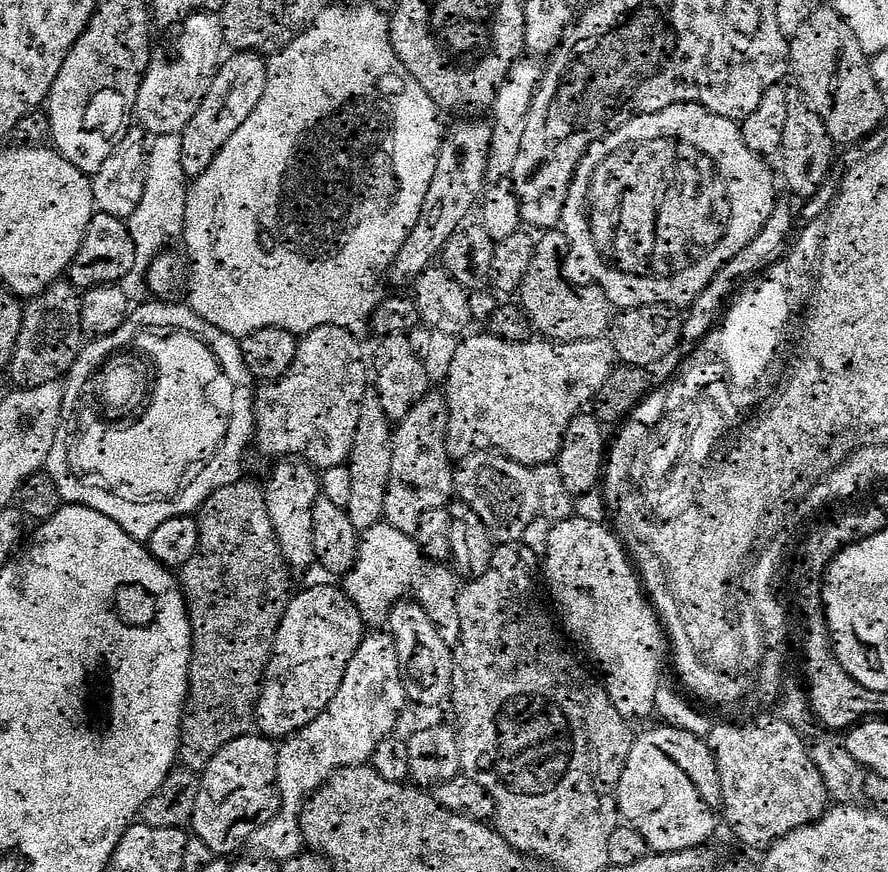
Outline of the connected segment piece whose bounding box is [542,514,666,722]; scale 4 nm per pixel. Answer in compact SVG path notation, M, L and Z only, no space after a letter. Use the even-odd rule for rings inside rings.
M574 514L569 520L557 520L550 530L550 542L542 557L544 576L548 579L548 592L560 607L559 623L569 637L584 643L584 648L600 663L604 671L602 683L614 710L629 722L637 722L643 716L651 717L655 706L655 692L662 687L660 663L666 660L666 636L661 621L654 614L653 605L642 591L641 581L630 563L630 556L621 541L611 536L596 520L587 520Z

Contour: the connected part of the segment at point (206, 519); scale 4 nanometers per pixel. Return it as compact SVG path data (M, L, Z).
M241 478L226 486L218 486L214 494L200 503L194 519L198 530L196 549L178 569L184 605L188 608L188 621L192 627L192 661L188 663L188 699L180 720L178 760L185 768L203 770L226 742L253 731L260 681L264 678L264 667L272 657L278 622L290 599L290 569L284 563L274 526L270 526L270 514L266 510L261 485Z

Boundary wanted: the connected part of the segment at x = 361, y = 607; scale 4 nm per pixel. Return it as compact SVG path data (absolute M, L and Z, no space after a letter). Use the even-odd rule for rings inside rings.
M381 522L359 533L356 561L343 573L342 587L350 602L354 602L365 625L383 625L393 604L411 594L416 603L424 607L428 617L436 623L442 638L455 642L458 638L458 577L448 566L433 567L436 569L431 576L427 566L429 567L413 537L407 536L402 530L394 530L394 526L386 522Z

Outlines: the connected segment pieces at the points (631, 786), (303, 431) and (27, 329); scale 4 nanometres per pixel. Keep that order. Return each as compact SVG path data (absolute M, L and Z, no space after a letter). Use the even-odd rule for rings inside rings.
M659 726L660 728L648 728L644 733L637 735L632 741L630 746L630 754L626 758L626 766L622 766L622 778L618 778L618 790L616 791L616 806L620 810L621 817L630 825L634 830L638 830L638 834L642 834L642 838L646 838L649 849L653 852L677 852L678 850L686 850L687 848L699 848L705 842L703 840L708 840L716 832L716 820L718 824L718 817L722 812L722 805L720 803L720 779L716 773L716 759L712 757L712 749L708 747L707 743L701 737L695 736L693 733L686 731L685 729L678 729L669 726Z
M318 326L314 330L303 333L299 337L296 345L296 353L294 354L294 362L290 362L290 366L286 370L286 374L282 374L277 380L269 380L261 383L255 389L252 397L252 419L254 421L254 448L257 448L264 456L272 456L271 458L299 458L305 464L312 465L317 470L323 470L330 466L338 466L345 463L350 454L350 446L354 442L354 426L358 426L358 410L359 402L364 397L366 389L370 384L370 364L364 361L364 348L360 345L361 337L345 330L342 326Z
M59 280L25 303L21 311L18 342L8 367L13 387L28 389L60 380L72 368L81 351L80 297L72 284Z

